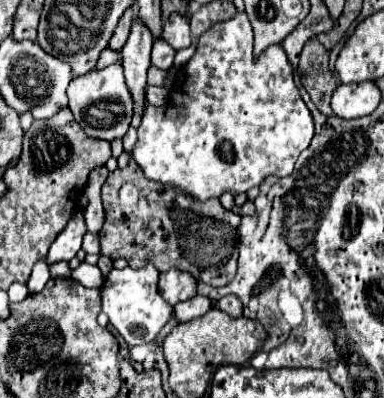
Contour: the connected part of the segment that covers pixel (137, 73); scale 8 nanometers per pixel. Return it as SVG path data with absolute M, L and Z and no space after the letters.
M139 18L133 20L131 34L127 44L121 50L121 62L125 72L125 82L133 98L133 120L131 126L139 128L143 120L145 110L145 88L147 88L147 68L151 66L151 46L153 36L151 32L139 22Z

